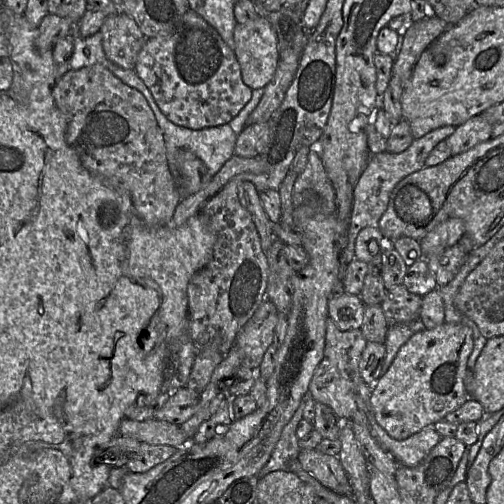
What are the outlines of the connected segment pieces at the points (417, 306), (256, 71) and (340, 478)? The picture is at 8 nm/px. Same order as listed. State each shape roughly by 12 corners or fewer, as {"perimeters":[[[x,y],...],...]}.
{"perimeters":[[[401,284],[381,303],[388,328],[420,319],[422,297]],[[261,16],[237,23],[234,43],[243,82],[265,88],[280,57]],[[301,449],[297,460],[323,486],[352,496],[338,456]]]}

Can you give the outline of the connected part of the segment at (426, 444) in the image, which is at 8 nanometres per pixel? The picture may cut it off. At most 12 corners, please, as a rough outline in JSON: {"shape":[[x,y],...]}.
{"shape":[[377,423],[374,438],[399,465],[417,466],[442,438],[427,426],[396,440]]}

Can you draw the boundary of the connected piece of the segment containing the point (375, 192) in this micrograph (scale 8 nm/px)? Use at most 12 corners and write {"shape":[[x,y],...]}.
{"shape":[[455,126],[414,139],[401,153],[370,156],[354,187],[346,266],[359,232],[378,227],[395,186],[423,169]]}

